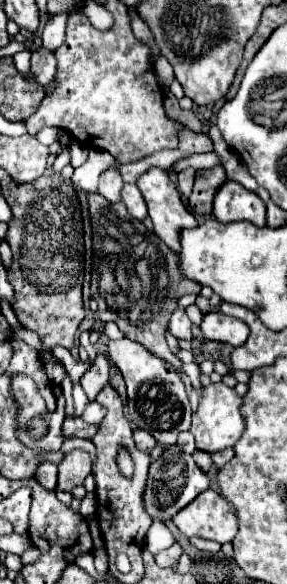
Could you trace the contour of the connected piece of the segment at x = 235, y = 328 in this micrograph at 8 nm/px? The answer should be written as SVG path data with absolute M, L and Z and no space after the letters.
M209 312L201 320L201 334L215 342L227 342L231 346L239 346L247 340L249 328L243 320L221 312Z

